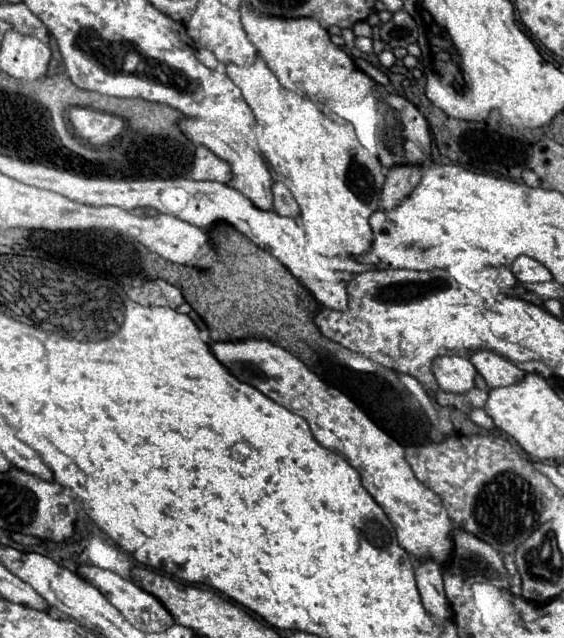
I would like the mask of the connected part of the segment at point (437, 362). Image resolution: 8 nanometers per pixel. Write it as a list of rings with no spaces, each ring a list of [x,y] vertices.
[[[437,356],[433,360],[433,376],[441,390],[467,392],[475,388],[475,366],[463,356]]]

